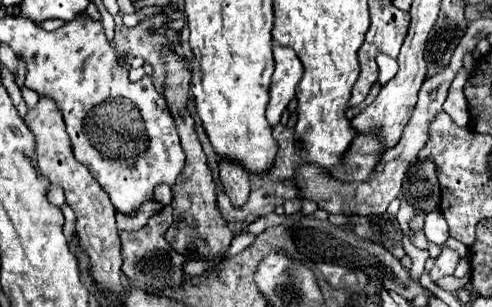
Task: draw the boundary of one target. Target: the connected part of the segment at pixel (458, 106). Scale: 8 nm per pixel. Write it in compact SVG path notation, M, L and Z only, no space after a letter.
M462 67L452 85L450 85L450 93L448 93L448 99L444 101L444 111L452 117L452 121L458 125L458 127L468 127L468 121L470 121L470 115L468 115L468 107L466 107L466 97L462 93L462 87L468 79L468 71Z

